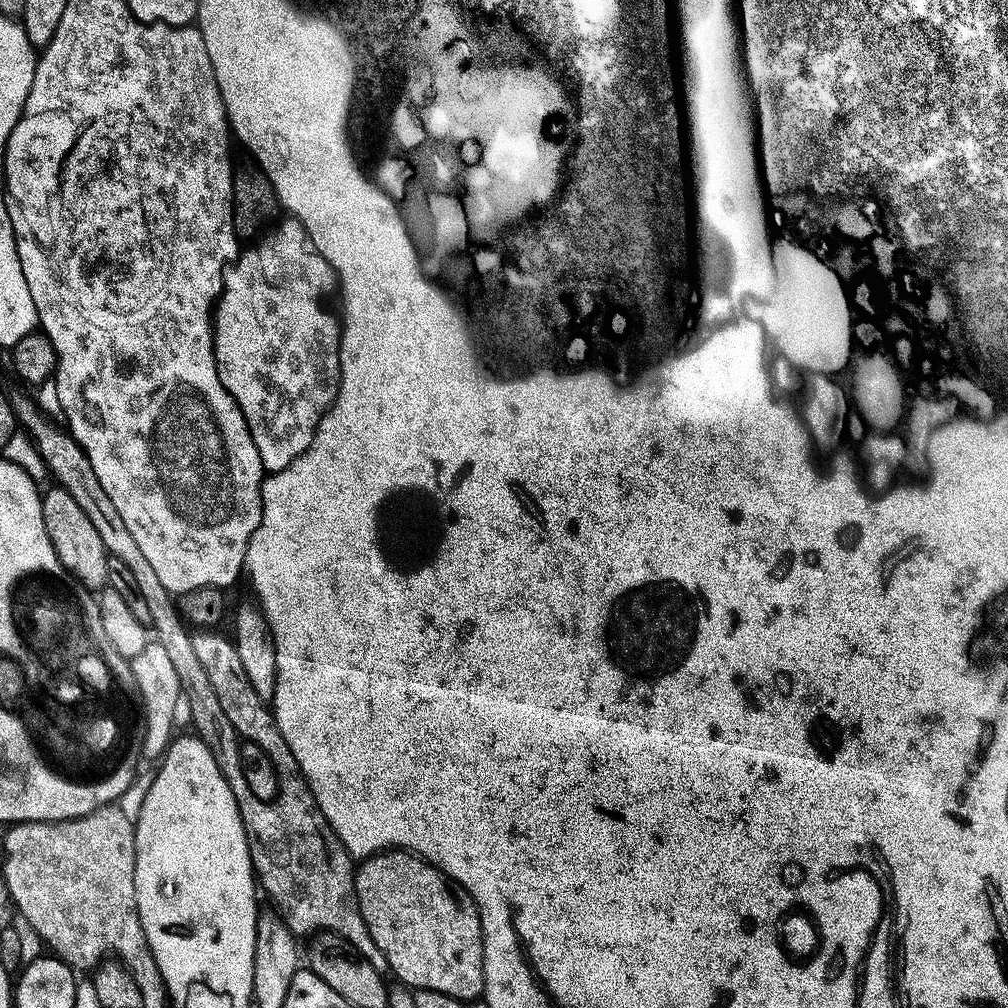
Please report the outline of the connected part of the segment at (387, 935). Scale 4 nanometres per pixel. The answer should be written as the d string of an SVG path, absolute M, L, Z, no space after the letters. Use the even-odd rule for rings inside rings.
M389 850L363 861L356 873L358 902L362 906L362 918L370 926L370 938L386 954L391 975L396 975L401 985L422 992L437 992L461 1002L476 1000L485 995L484 990L484 931L473 918L480 911L465 888L452 880L439 868L423 860L421 856L403 850ZM436 916L448 916L444 928Z

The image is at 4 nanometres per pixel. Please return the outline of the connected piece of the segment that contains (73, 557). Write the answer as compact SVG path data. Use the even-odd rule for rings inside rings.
M53 486L43 493L46 530L50 541L62 562L65 573L77 580L76 584L91 590L104 590L109 587L108 560L109 554L98 535L98 526L74 502L74 498L65 488Z

